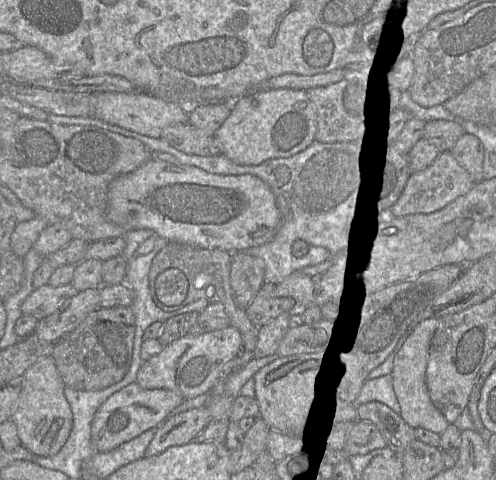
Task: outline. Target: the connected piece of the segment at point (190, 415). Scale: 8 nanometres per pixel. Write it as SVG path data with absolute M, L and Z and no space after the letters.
M199 407L170 415L157 428L144 457L156 456L172 446L191 442L210 421L207 407Z

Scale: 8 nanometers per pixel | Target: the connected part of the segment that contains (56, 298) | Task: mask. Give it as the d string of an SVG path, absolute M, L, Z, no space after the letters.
M71 283L59 287L49 284L34 289L21 305L21 313L39 321L57 311L65 301L78 293Z

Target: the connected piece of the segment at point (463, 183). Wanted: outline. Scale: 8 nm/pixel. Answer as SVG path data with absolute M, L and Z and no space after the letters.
M443 151L429 167L411 174L392 211L392 217L398 219L412 214L439 211L459 196L468 193L474 184L470 174L455 160L451 151Z

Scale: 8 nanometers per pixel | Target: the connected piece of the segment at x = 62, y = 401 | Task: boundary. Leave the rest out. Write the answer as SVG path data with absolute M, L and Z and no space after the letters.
M49 356L37 360L18 383L20 395L10 419L17 427L21 445L36 456L52 457L64 446L73 426L73 414L53 358Z

